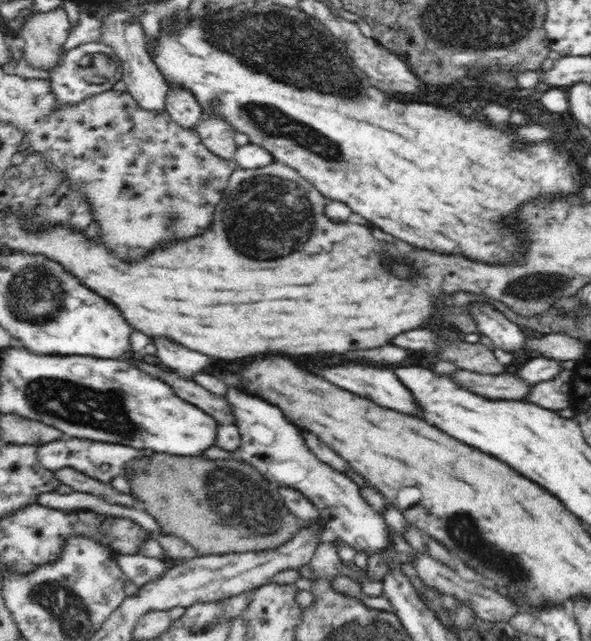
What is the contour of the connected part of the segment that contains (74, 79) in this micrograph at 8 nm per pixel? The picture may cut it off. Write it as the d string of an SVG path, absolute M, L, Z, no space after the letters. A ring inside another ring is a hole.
M99 40L84 43L65 51L64 58L60 60L60 64L50 68L48 71L50 72L48 82L51 83L53 94L61 106L62 104L74 105L96 94L113 90L118 80L123 78L120 58L116 56L113 48L110 48L108 44L100 43ZM86 53L99 53L112 57L118 67L113 79L105 84L88 84L83 78L82 71L78 65L80 58Z

